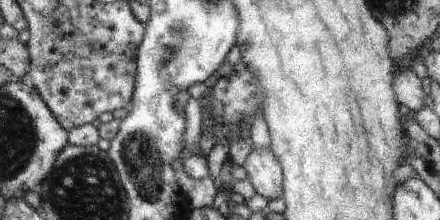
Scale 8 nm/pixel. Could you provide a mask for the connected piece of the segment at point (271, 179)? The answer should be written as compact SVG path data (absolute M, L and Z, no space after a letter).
M270 148L252 149L243 167L256 193L269 201L284 196L284 170Z

